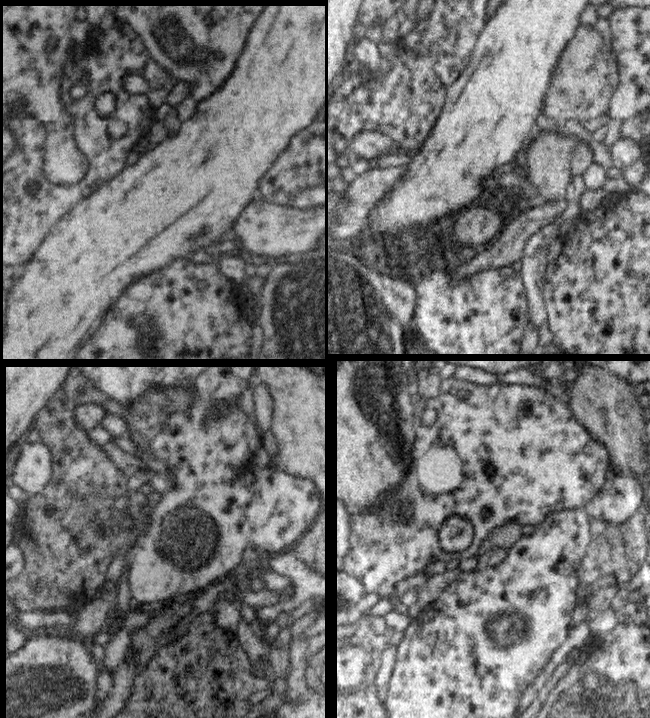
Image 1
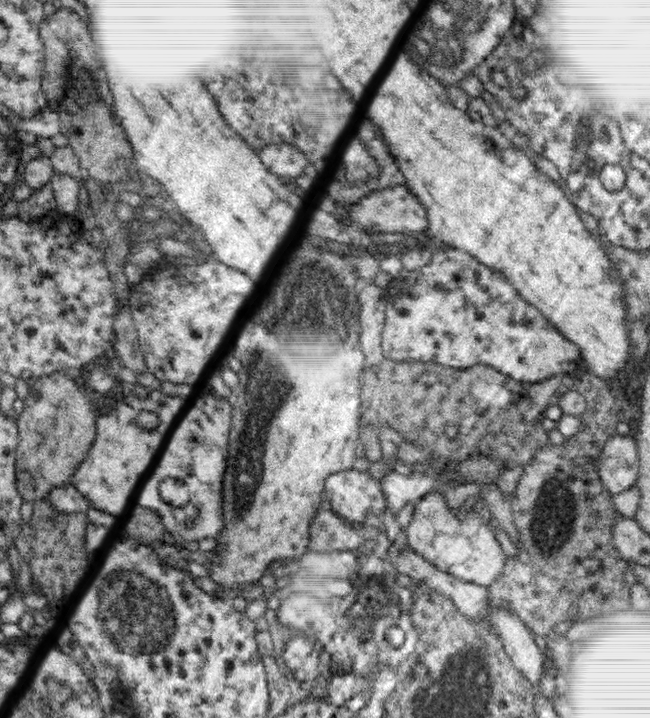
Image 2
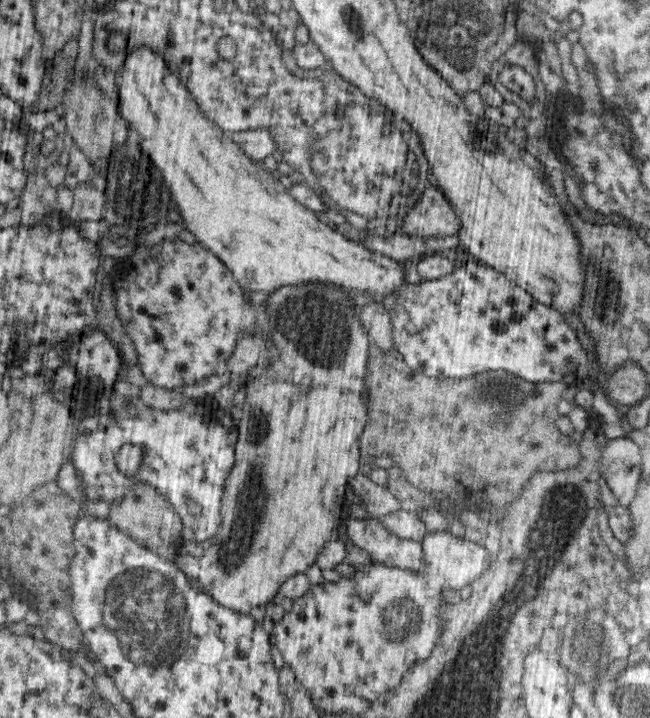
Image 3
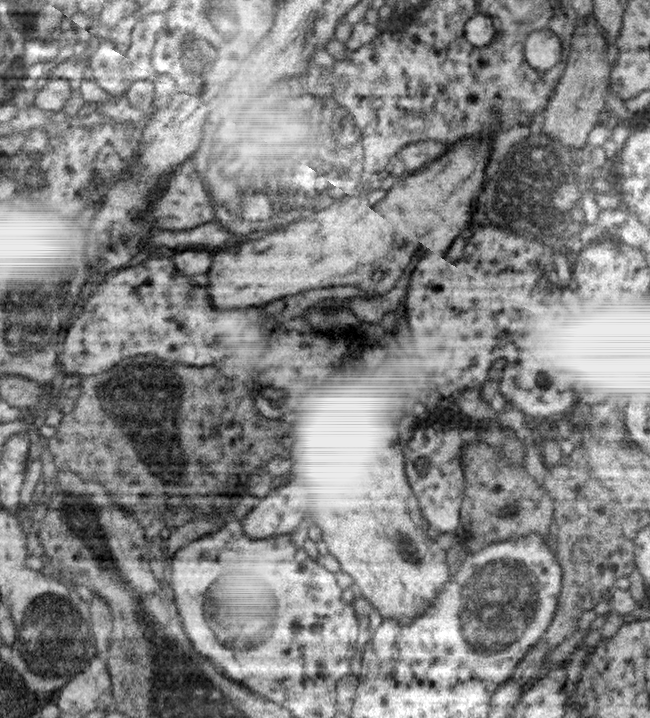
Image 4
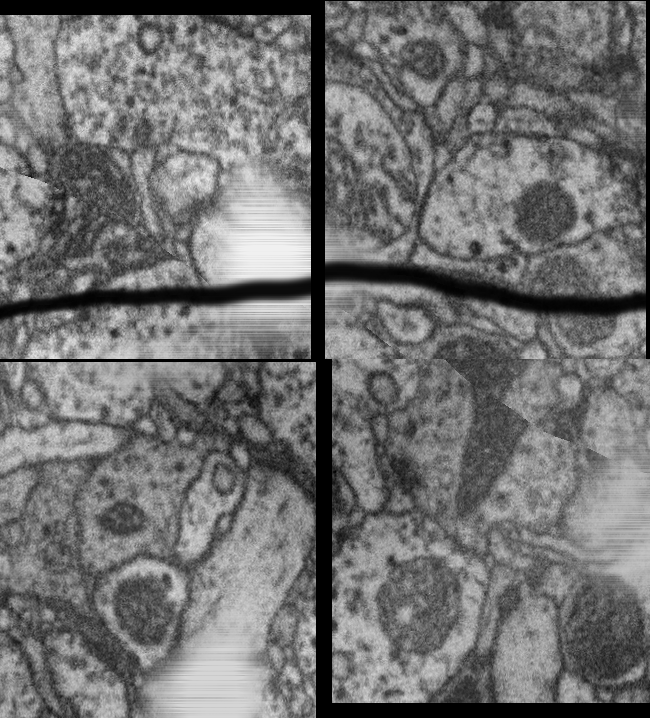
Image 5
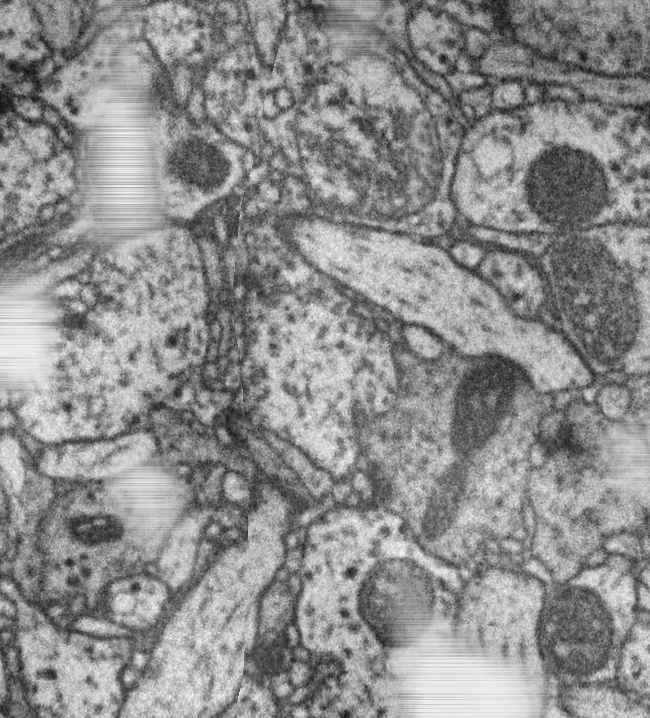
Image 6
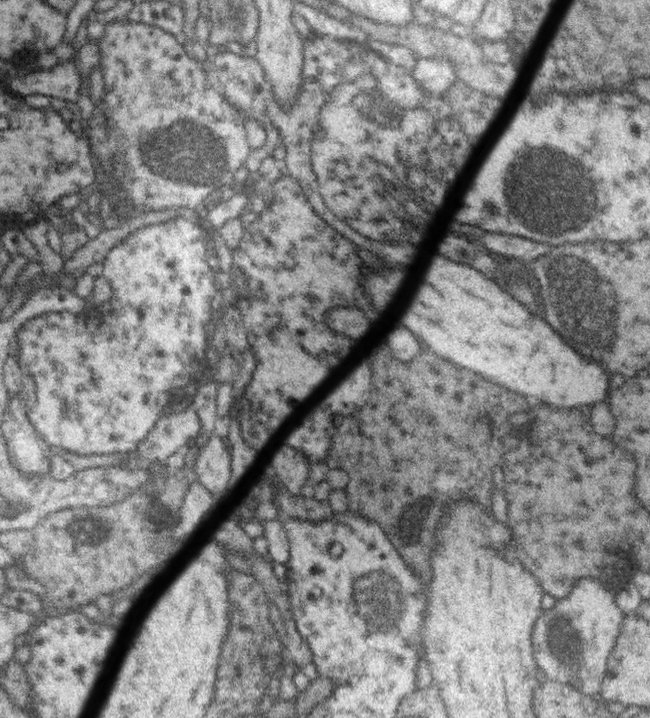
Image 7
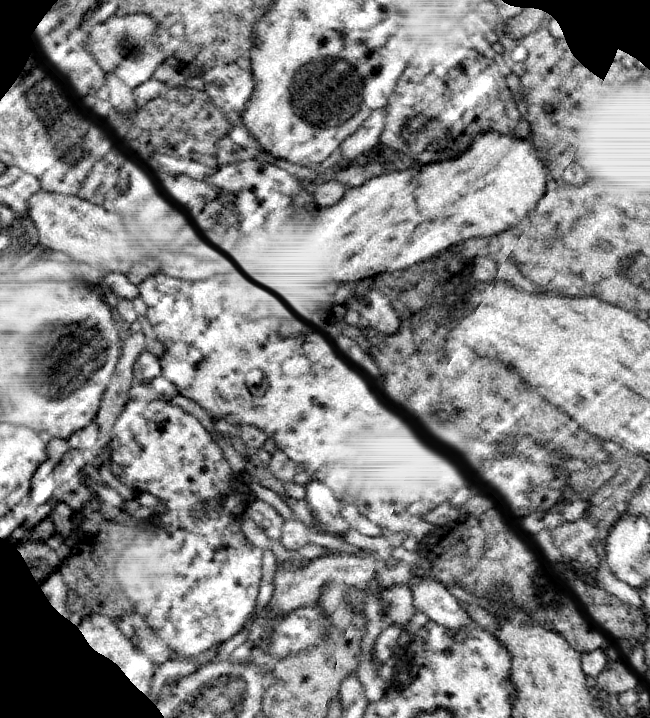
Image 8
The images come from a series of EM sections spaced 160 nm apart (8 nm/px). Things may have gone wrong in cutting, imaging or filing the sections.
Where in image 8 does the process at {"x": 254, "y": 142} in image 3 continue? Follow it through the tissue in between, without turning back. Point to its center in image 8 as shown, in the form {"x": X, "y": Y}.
{"x": 42, "y": 354}

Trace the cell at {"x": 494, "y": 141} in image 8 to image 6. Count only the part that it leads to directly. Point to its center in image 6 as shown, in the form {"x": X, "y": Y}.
{"x": 419, "y": 282}

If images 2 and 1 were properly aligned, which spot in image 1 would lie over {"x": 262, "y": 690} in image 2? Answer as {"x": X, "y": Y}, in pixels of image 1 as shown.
{"x": 387, "y": 697}

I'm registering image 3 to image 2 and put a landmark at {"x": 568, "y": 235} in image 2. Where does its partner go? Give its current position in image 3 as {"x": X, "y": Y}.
{"x": 575, "y": 239}

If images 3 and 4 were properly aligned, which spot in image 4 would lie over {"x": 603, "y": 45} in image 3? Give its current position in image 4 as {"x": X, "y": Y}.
{"x": 35, "y": 37}

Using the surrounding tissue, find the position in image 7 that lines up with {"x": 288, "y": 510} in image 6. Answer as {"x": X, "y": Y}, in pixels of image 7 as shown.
{"x": 267, "y": 510}

